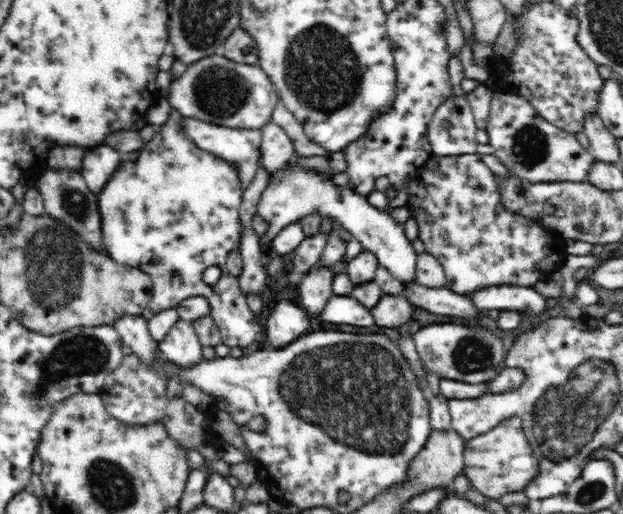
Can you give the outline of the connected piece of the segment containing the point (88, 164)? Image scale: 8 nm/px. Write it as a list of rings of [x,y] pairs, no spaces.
[[[99,145],[86,150],[82,159],[81,172],[92,192],[98,194],[103,189],[117,169],[119,159],[121,159],[121,153],[113,151],[111,147]]]

